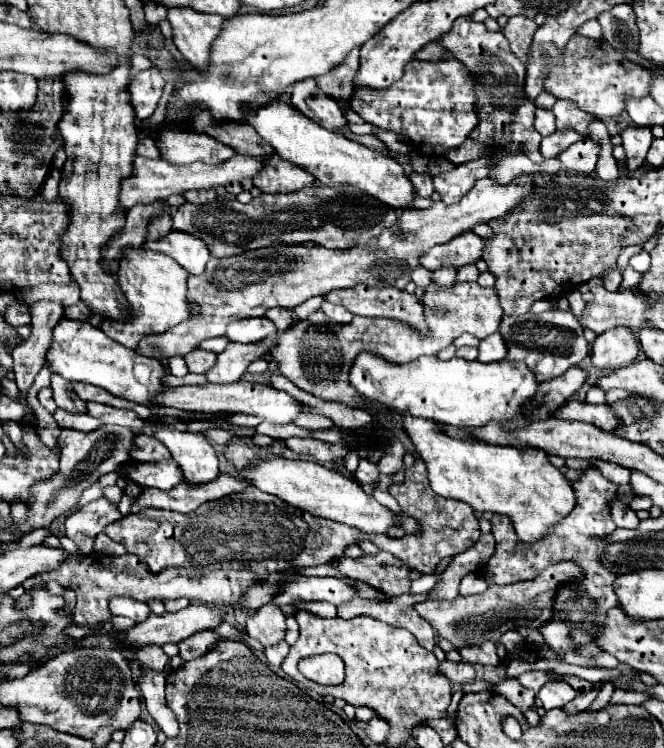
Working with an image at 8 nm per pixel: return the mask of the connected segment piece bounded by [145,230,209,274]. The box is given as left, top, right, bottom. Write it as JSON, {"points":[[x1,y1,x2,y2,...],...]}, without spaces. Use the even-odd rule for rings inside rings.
{"points":[[173,230,171,234,167,234,167,238,161,238,159,242,147,242,145,248,167,252,167,256,175,258,191,274,203,274,209,260,209,250,201,238,177,230]]}

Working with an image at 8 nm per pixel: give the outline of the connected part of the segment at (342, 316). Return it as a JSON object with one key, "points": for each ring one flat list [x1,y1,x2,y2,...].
{"points":[[323,302,321,310,327,314,327,318,331,318,333,322,351,322,353,314,349,310,345,310,343,306,335,306,331,302]]}

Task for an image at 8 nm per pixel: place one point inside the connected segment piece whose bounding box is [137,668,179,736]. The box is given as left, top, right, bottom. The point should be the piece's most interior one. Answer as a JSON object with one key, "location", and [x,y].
{"location":[152,684]}

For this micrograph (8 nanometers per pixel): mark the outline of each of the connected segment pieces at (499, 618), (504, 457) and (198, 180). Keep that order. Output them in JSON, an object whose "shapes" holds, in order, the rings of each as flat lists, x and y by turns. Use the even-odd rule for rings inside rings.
{"shapes":[[[559,562,553,566,547,566,537,578,525,580,525,582,515,582,507,586,489,586,483,594,475,596,457,596,455,600,427,600,415,606,421,618,425,618,433,630,441,636,447,638,455,648,463,646,479,646,485,640,499,642,499,636,505,634,507,630,517,630,521,626,527,628,539,628,553,618,553,600,557,596,557,588,569,582,583,582,583,572,575,562]],[[409,412,401,414,401,424,403,430,409,434,415,454,425,462,427,466,427,476,431,482,431,488,435,494,443,498,455,498,467,502,473,510,479,512,495,512,495,514,505,514,513,520,513,526,517,530,517,536,525,542,533,542,543,538,547,530,559,522,559,516,567,516,571,508,575,506,575,494,571,490,571,482,557,470,549,460,543,450,519,450,515,446,493,446,487,442,469,442,469,440,457,440,451,438,443,432,443,428,435,420,423,420,415,418]],[[237,154,231,158,231,162,223,162,219,166,207,166,207,164,169,164,167,160,149,160,143,156,137,156,133,160,133,170,131,176,127,176,121,182,121,192,119,192,119,206,123,210,129,210,135,204,151,204,157,202,159,198,167,200,171,194,183,194,187,190,201,190,201,188,217,188,217,186,227,186,229,182,237,180,241,182,243,178,255,178,257,172,263,168,263,158,253,158,253,156,241,156]]]}

